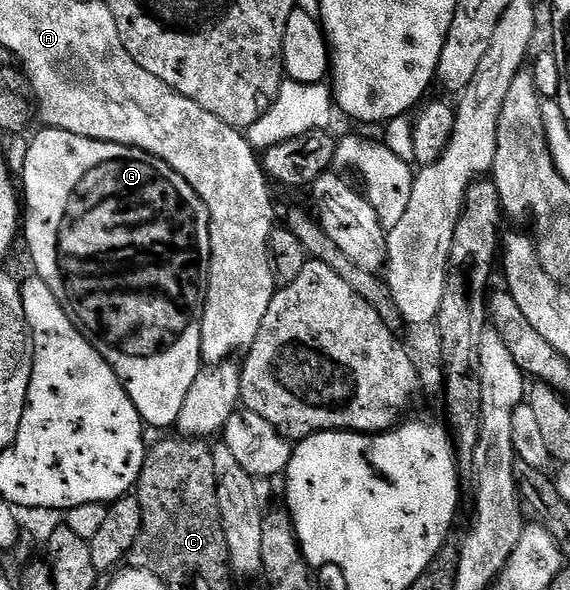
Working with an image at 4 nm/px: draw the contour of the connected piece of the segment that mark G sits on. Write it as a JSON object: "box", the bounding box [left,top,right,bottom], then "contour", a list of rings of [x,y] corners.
{"box":[20,127,210,429],"contour":[[[43,127],[41,131],[30,136],[28,158],[24,158],[24,166],[20,173],[20,188],[24,193],[24,238],[26,234],[26,248],[30,251],[31,262],[34,263],[33,271],[44,282],[48,282],[48,286],[52,286],[52,294],[56,294],[56,298],[70,313],[74,323],[90,337],[94,349],[106,359],[108,366],[112,366],[128,398],[132,398],[136,410],[142,415],[143,425],[173,429],[180,418],[180,410],[184,407],[184,398],[187,397],[188,390],[196,381],[198,372],[204,368],[200,330],[210,273],[208,210],[200,194],[196,194],[196,190],[192,190],[192,186],[188,186],[188,182],[184,182],[184,178],[180,178],[180,174],[176,174],[176,170],[172,170],[168,162],[144,150],[113,144],[107,140],[93,140],[59,128]]]}

